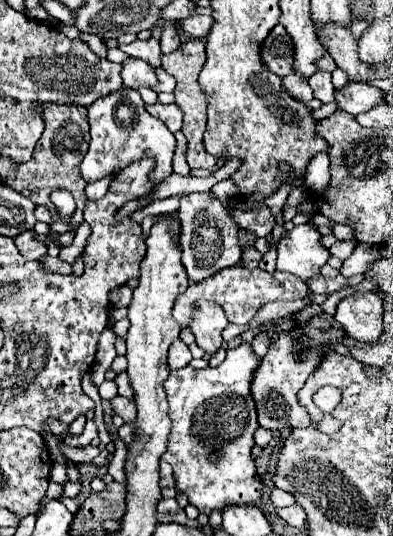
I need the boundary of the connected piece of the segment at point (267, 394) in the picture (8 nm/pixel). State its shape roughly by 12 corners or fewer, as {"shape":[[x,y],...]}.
{"shape":[[329,314],[293,330],[267,322],[271,346],[255,368],[259,426],[313,426],[297,392],[345,336]]}

